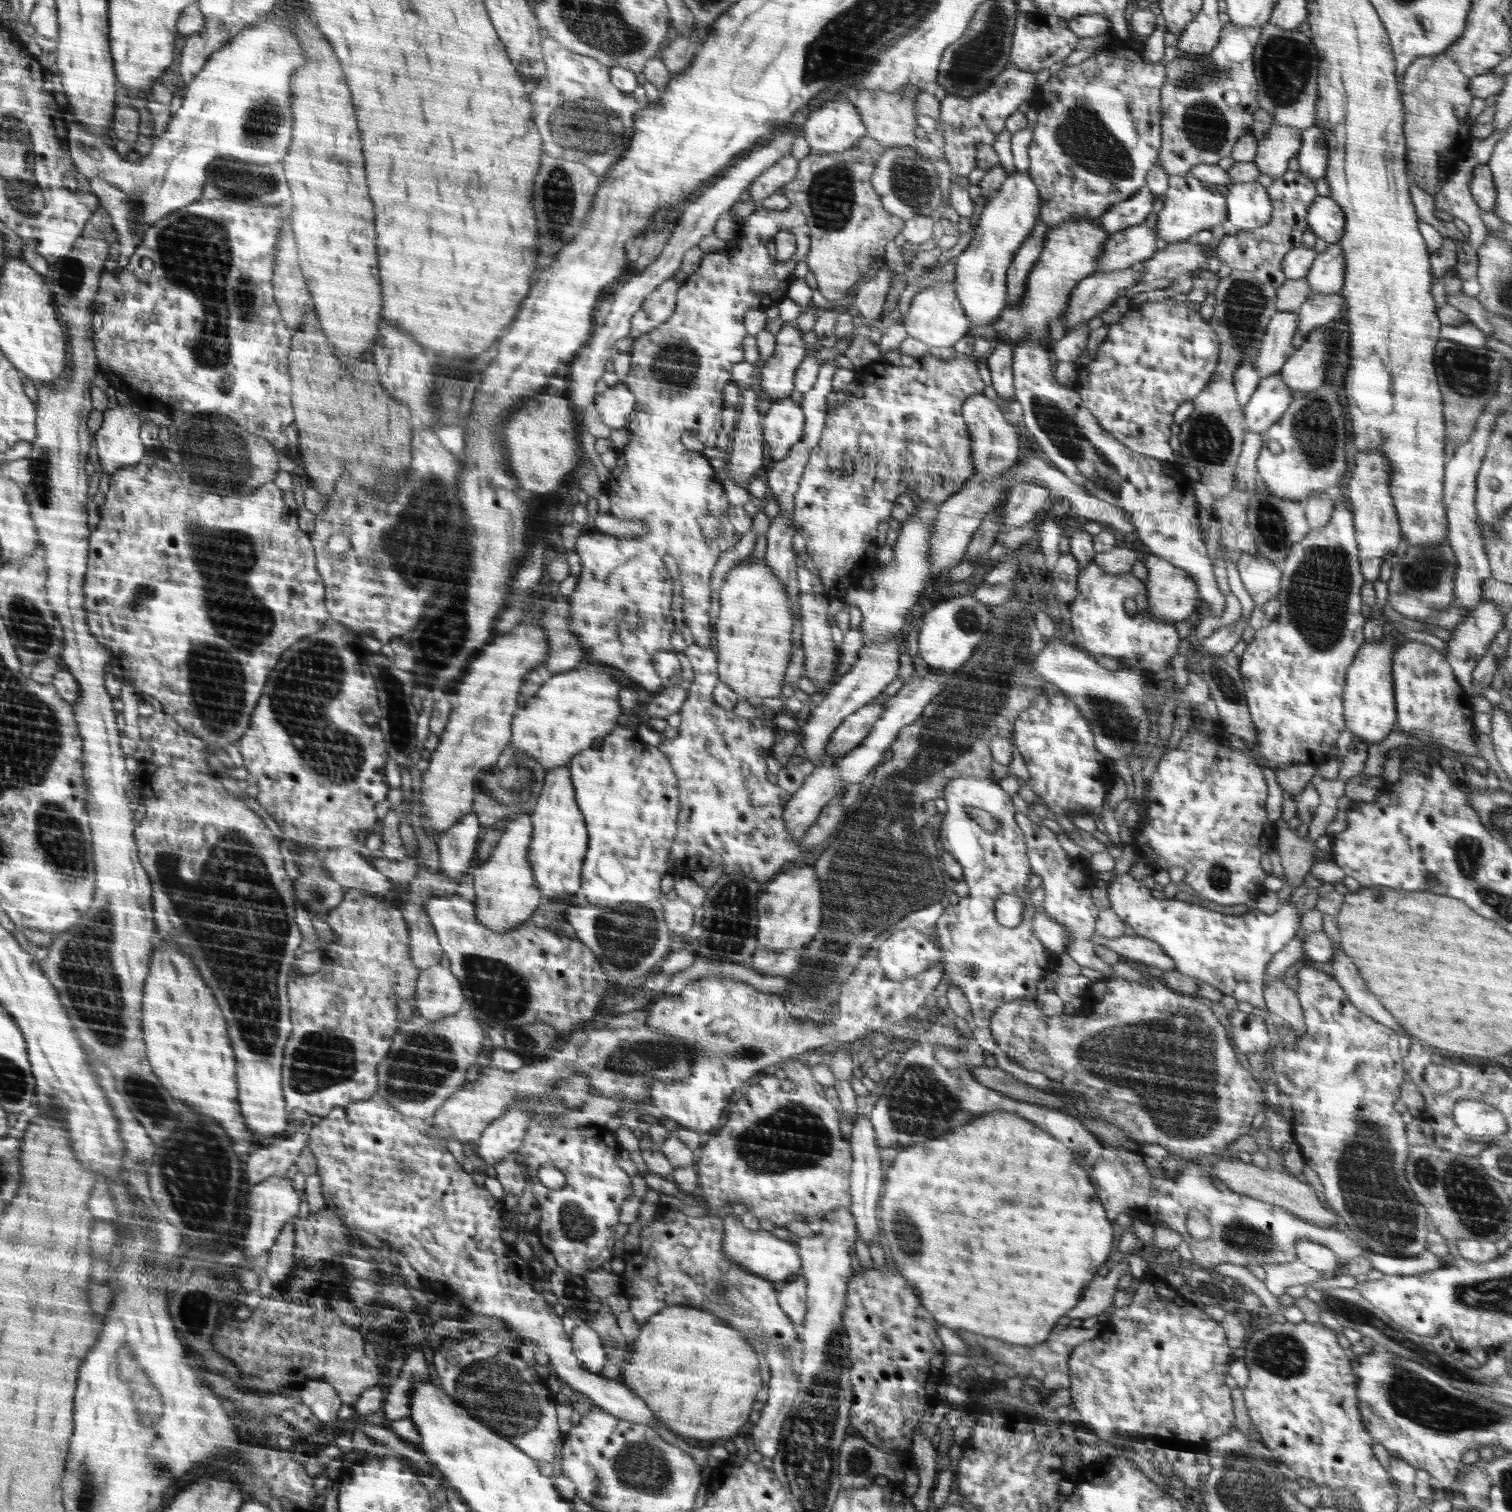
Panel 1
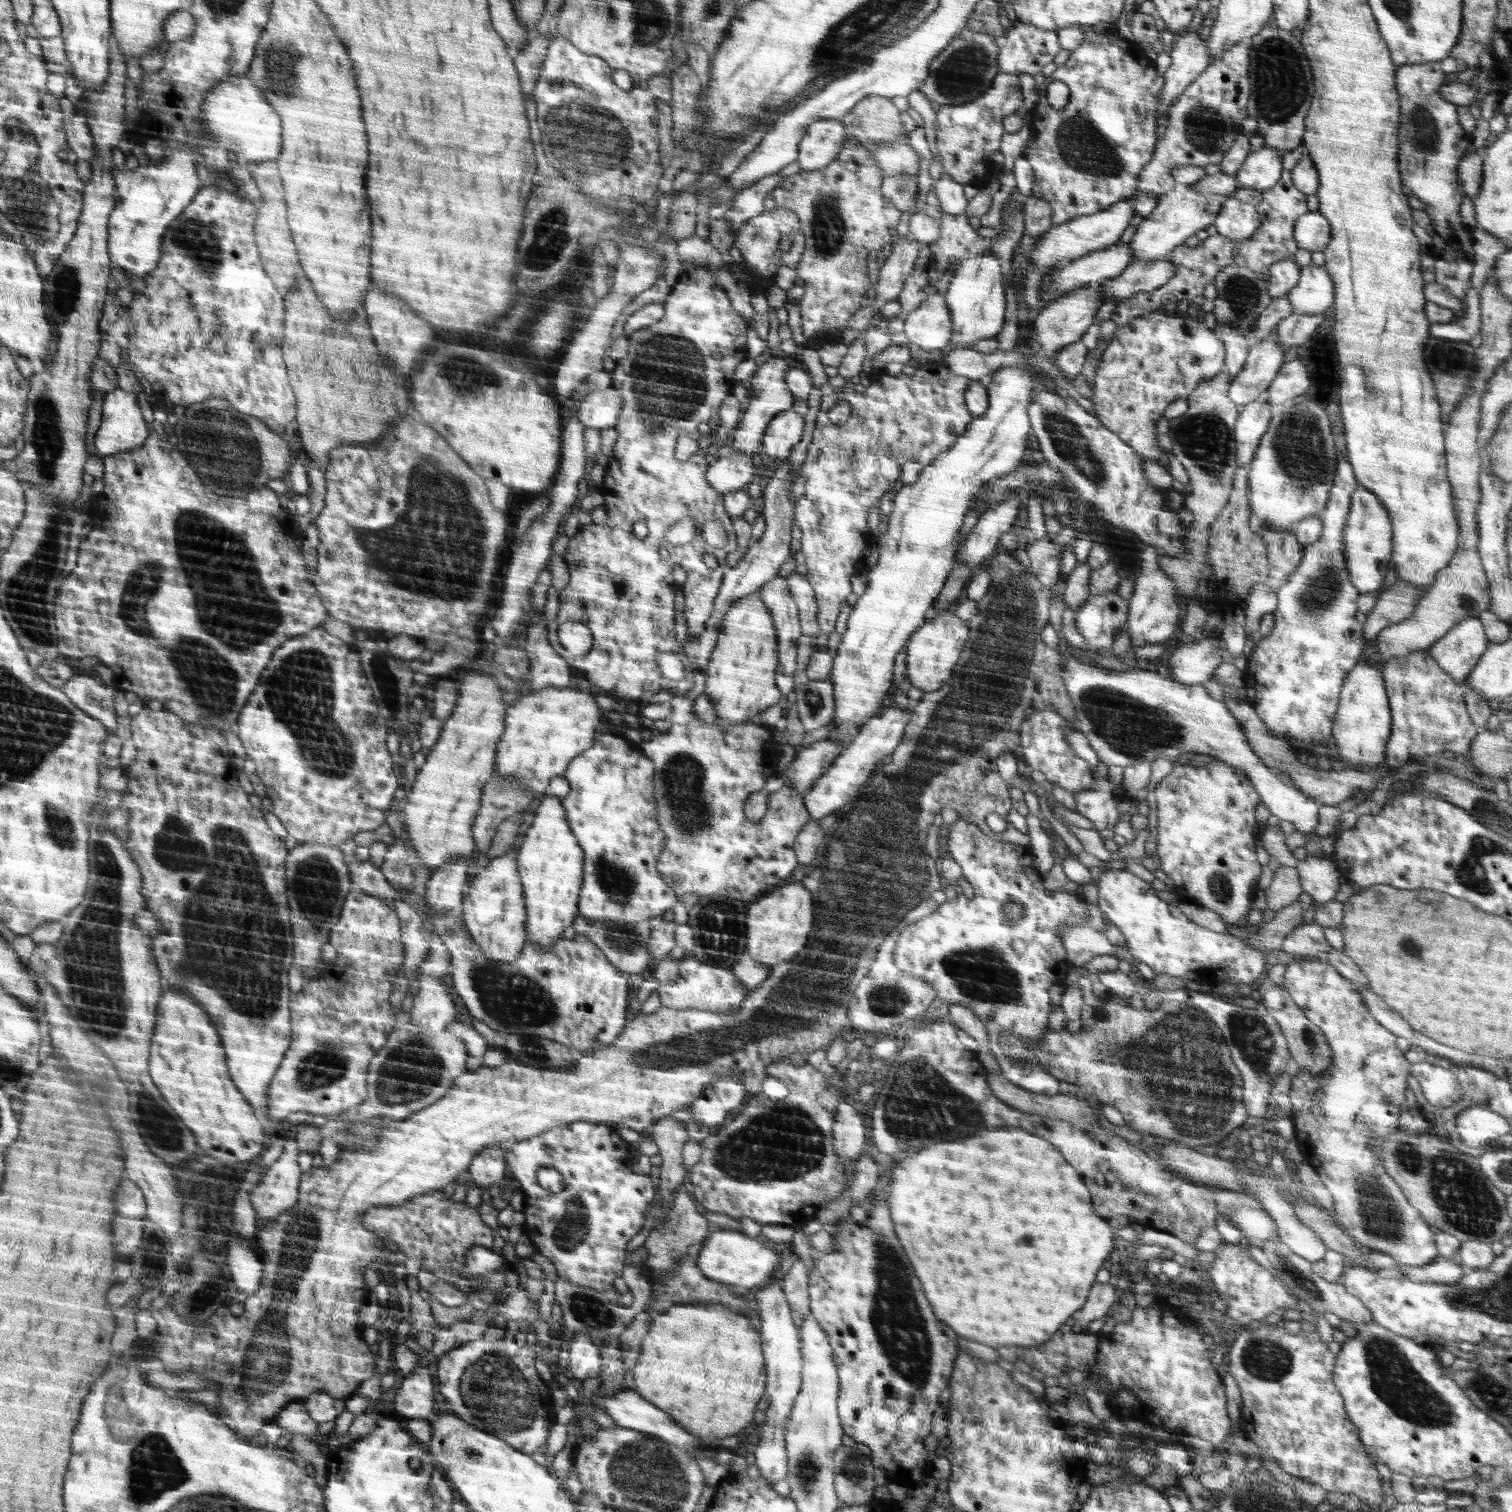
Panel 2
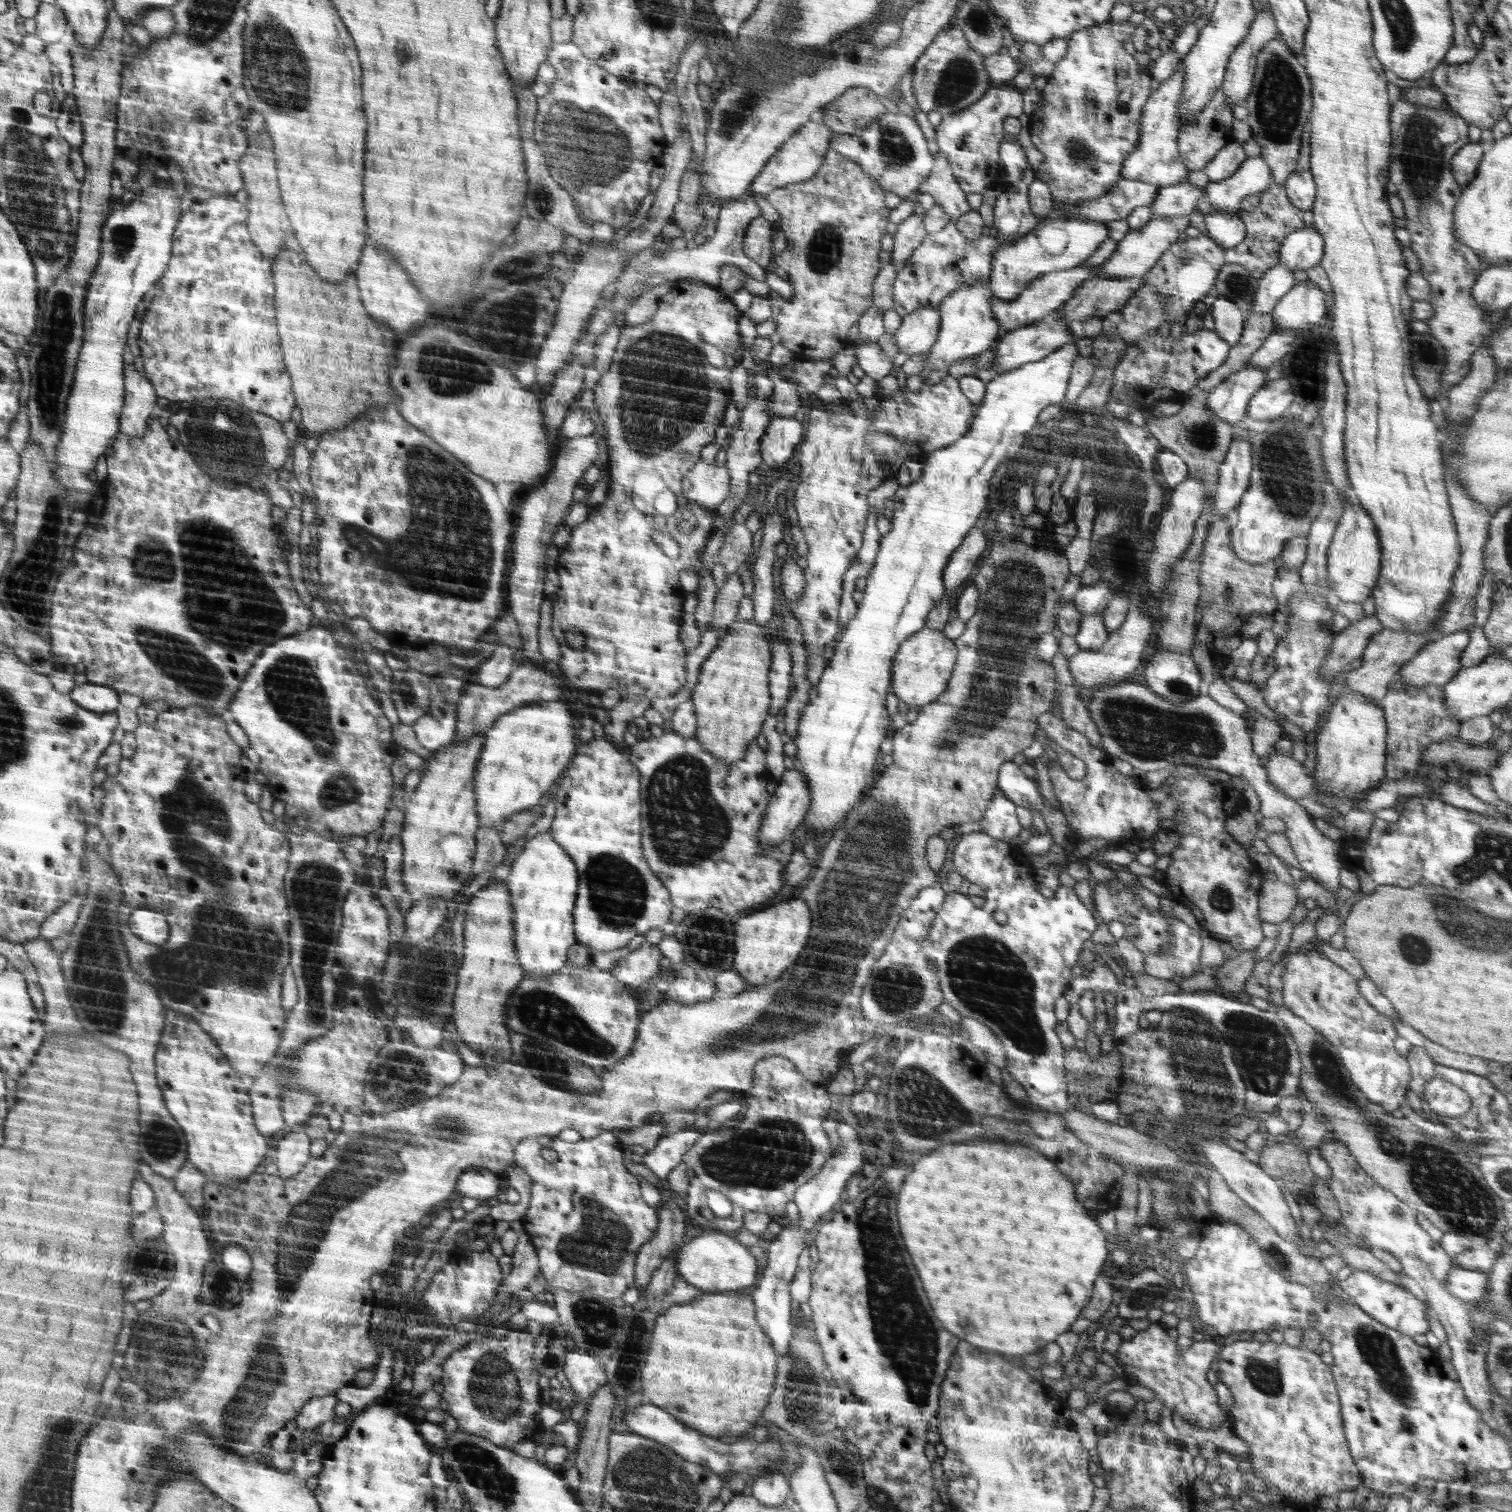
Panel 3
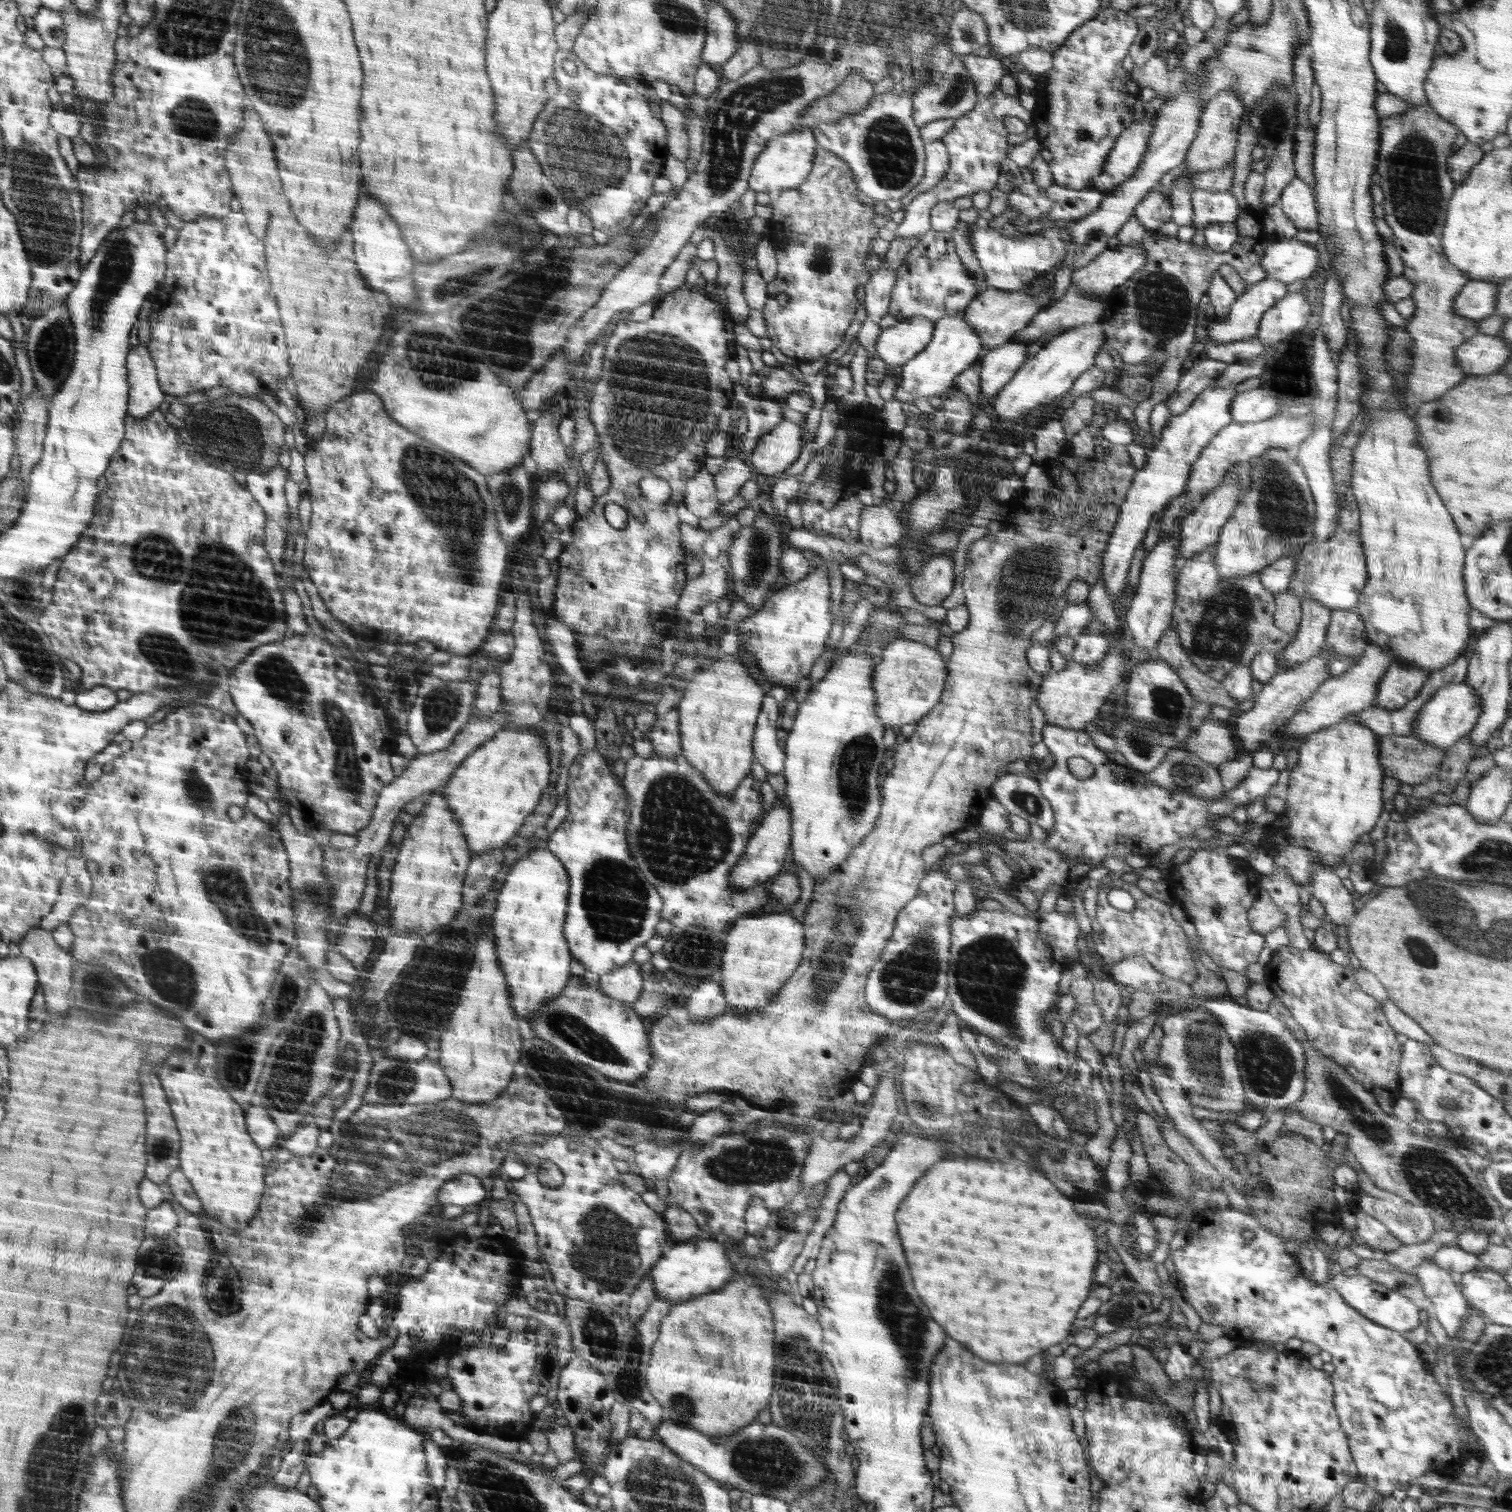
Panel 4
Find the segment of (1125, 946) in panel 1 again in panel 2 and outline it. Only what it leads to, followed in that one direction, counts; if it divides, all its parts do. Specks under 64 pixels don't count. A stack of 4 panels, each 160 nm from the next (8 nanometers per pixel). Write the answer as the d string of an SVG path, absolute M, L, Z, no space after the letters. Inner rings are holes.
M1064 924L1060 931L1056 931L1056 934L1062 940L1073 967L1082 967L1100 954L1119 953L1124 947L1122 944L1110 943L1103 933L1093 930L1087 924L1082 924L1082 927Z

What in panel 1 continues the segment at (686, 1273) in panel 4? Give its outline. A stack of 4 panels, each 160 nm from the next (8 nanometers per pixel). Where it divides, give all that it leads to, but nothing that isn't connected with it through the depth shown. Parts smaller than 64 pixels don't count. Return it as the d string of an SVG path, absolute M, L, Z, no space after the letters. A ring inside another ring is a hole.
M729 1213L724 1220L726 1238L724 1238L724 1251L733 1262L737 1262L739 1266L744 1266L746 1271L750 1271L752 1275L762 1276L762 1279L770 1280L772 1283L782 1285L782 1280L790 1281L790 1276L800 1274L800 1255L796 1254L796 1248L787 1240L778 1240L776 1236L772 1236L770 1232L751 1231L741 1222L741 1217Z

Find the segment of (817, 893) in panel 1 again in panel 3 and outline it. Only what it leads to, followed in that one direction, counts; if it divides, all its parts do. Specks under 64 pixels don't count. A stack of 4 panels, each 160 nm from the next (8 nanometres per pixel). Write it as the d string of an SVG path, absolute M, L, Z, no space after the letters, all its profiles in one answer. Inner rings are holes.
M794 894L788 901L770 904L762 912L742 914L735 920L735 957L733 969L747 983L747 988L772 984L790 968L804 952L812 936L812 913L805 899Z

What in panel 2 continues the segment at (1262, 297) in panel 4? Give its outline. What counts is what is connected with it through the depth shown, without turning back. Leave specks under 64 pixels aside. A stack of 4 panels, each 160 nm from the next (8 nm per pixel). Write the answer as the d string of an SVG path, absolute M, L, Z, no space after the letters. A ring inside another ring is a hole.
M1293 256L1275 262L1269 268L1269 277L1266 280L1267 293L1271 300L1284 296L1293 286L1296 286L1300 273L1301 268L1295 263Z

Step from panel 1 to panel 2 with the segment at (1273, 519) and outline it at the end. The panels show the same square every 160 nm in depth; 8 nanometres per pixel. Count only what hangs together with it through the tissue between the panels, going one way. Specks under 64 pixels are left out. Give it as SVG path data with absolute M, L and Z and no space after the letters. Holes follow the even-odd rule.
M1267 522L1256 529L1258 538L1267 546L1267 559L1269 562L1269 578L1266 581L1274 593L1297 569L1303 555L1303 547L1296 540L1291 530L1275 530Z

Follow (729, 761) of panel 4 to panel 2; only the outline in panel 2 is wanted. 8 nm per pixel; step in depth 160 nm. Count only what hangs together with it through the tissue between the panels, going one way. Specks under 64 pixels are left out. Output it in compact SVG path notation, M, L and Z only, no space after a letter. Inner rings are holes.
M753 592L738 599L721 622L720 640L717 641L707 668L704 693L713 701L717 714L714 724L726 727L729 724L749 722L784 697L775 683L777 654L773 620L766 605L762 603L760 593Z

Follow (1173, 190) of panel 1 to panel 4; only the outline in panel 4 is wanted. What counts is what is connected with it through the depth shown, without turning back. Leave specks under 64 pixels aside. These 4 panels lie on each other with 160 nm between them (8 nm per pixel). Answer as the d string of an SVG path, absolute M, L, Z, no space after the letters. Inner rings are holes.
M1141 242L1138 244L1119 244L1101 252L1086 266L1073 270L1071 273L1071 284L1083 290L1091 298L1106 300L1114 289L1124 284L1137 270L1140 270L1145 260L1145 250Z

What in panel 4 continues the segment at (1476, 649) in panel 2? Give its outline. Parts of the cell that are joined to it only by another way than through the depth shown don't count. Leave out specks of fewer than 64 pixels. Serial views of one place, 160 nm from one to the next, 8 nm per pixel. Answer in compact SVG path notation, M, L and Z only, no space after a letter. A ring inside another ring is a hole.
M1394 662L1390 665L1379 682L1377 698L1373 706L1386 710L1398 710L1412 700L1425 685L1430 672L1421 668Z

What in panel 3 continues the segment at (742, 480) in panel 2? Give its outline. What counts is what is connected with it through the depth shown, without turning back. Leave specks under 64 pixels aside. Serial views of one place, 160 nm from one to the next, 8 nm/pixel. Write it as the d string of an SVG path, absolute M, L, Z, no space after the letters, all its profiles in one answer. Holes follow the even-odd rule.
M698 461L684 478L685 497L704 506L706 510L716 510L729 495L727 470L726 464Z

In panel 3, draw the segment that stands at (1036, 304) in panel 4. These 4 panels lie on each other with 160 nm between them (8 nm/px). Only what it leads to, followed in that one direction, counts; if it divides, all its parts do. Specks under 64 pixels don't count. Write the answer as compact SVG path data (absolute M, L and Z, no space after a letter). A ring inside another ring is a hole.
M1078 265L1066 270L1058 270L1041 274L1033 280L1017 297L1012 300L1002 300L997 296L993 298L992 308L997 314L998 323L1001 324L1001 333L1017 330L1046 317L1046 315L1061 309L1063 304L1072 298L1074 291L1085 280L1092 279L1101 266L1084 267Z

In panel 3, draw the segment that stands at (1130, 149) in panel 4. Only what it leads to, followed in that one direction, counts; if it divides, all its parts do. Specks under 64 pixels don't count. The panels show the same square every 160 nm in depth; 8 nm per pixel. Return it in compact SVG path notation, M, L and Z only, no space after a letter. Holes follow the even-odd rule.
M1179 61L1169 78L1160 82L1160 86L1148 97L1141 114L1138 146L1123 162L1122 179L1139 180L1158 187L1187 180L1189 170L1180 158L1177 143L1177 136L1181 130L1177 106L1183 91L1184 77L1183 64Z

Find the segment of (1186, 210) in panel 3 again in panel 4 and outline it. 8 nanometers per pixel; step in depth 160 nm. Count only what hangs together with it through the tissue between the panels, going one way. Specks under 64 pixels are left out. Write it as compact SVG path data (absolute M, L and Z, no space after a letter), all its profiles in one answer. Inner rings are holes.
M1152 189L1134 209L1134 216L1141 222L1141 225L1147 232L1159 230L1160 227L1171 220L1171 198L1168 193L1160 193Z

